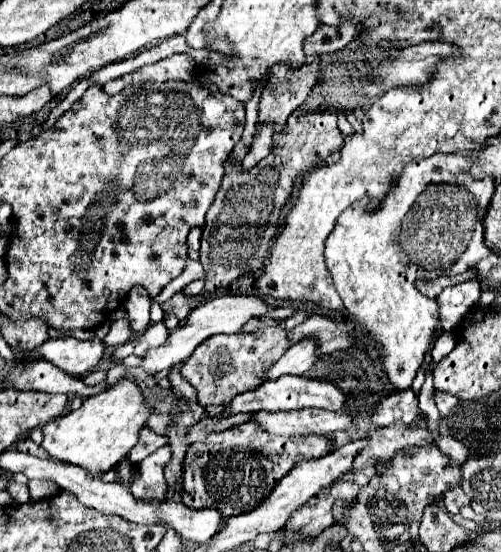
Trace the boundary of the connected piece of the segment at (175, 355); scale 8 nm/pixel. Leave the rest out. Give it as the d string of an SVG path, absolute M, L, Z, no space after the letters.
M241 293L241 295L219 295L219 297L213 297L213 299L207 299L205 303L197 305L189 317L169 335L167 343L157 347L157 349L149 349L145 353L145 359L143 359L143 369L151 375L163 371L163 369L169 369L177 363L183 363L191 351L201 343L205 341L207 337L215 335L215 333L239 333L243 329L243 325L253 319L253 317L261 317L261 315L267 315L271 313L275 307L271 307L263 297L259 295L251 295L251 293Z

